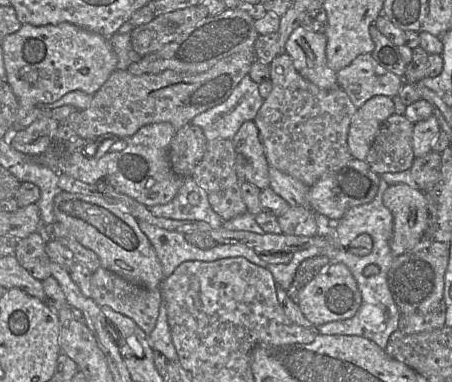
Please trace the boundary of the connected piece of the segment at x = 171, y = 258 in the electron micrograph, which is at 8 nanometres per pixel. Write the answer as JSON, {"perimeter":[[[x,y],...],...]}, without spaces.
{"perimeter":[[[138,220],[140,229],[146,234],[161,263],[164,279],[185,261],[212,262],[215,260],[243,257],[249,262],[267,268],[256,251],[243,244],[217,244],[210,249],[201,249],[189,244],[183,233],[169,231],[146,221]]]}

